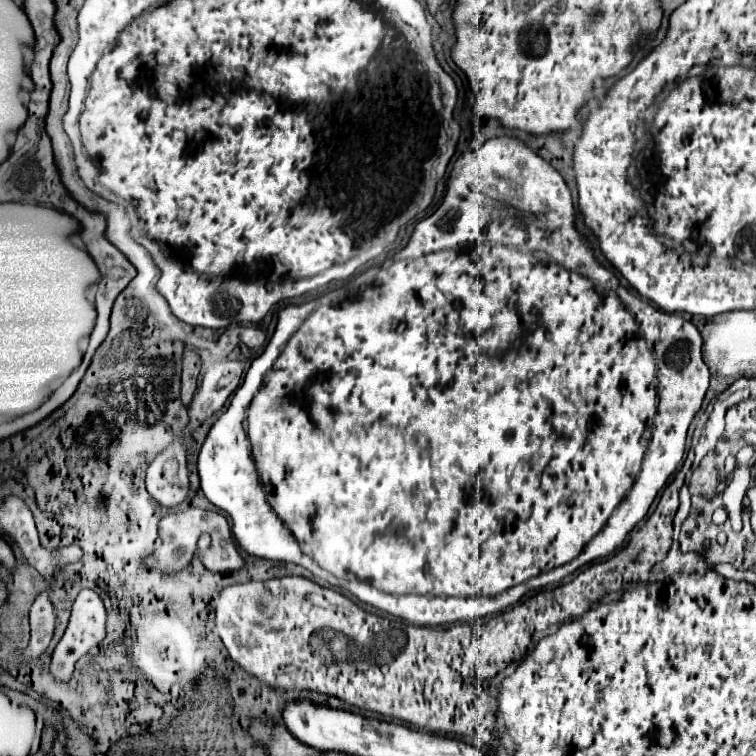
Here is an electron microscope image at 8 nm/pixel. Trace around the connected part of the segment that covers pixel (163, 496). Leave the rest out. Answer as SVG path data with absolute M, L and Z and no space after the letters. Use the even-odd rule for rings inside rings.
M182 441L172 443L152 461L146 471L146 489L164 507L174 507L186 499L188 475L186 447Z

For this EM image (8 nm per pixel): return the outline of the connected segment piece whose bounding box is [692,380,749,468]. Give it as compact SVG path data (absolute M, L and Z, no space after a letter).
M736 380L729 387L729 391L730 389L734 389L734 391L730 391L732 394L725 400L716 400L710 418L703 430L704 433L701 435L698 443L698 436L700 436L702 427L696 428L692 438L692 448L697 444L694 449L695 461L693 468L697 468L706 454L715 449L718 440L725 430L725 413L729 406L746 400L749 397L748 391L744 389L746 388L744 387L744 383L746 383L746 381Z

